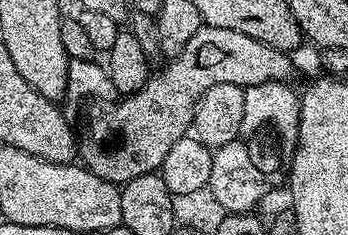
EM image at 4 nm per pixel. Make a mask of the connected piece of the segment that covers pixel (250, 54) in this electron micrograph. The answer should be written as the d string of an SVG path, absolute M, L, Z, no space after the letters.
M203 25L189 38L189 42L178 55L167 62L168 65L162 72L152 71L141 90L128 93L110 112L103 112L90 120L85 136L83 138L82 135L79 142L80 159L83 158L84 167L114 184L124 184L147 173L156 173L162 167L174 142L190 131L201 94L215 85L237 85L245 90L269 81L288 81L293 70L291 59L288 53L274 50L247 34L238 33L237 30Z

